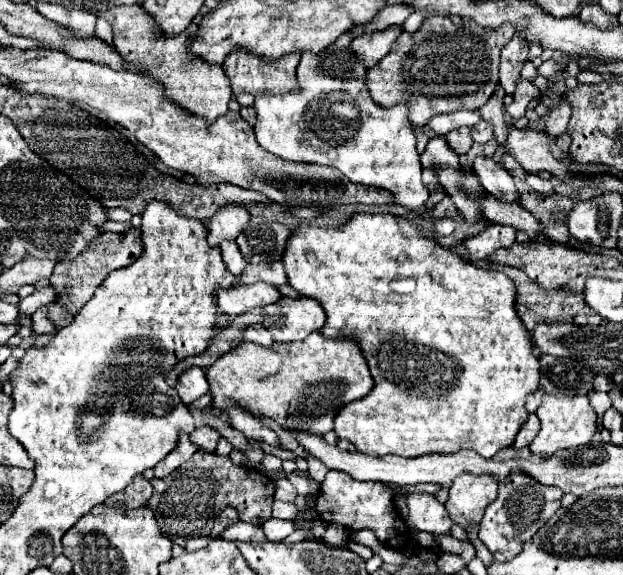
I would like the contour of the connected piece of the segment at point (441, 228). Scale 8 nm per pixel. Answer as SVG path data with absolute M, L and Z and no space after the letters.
M442 218L442 220L438 220L438 222L434 224L434 232L436 232L436 234L442 234L442 236L452 234L454 228L456 228L456 224L454 224L452 218Z

